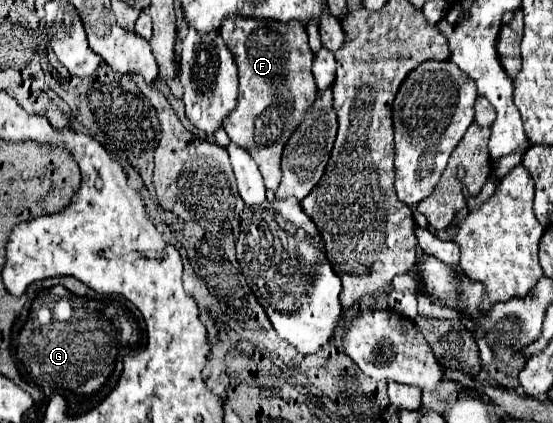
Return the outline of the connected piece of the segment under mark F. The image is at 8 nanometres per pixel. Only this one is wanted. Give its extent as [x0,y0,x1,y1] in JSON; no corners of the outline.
[218,17,318,191]

